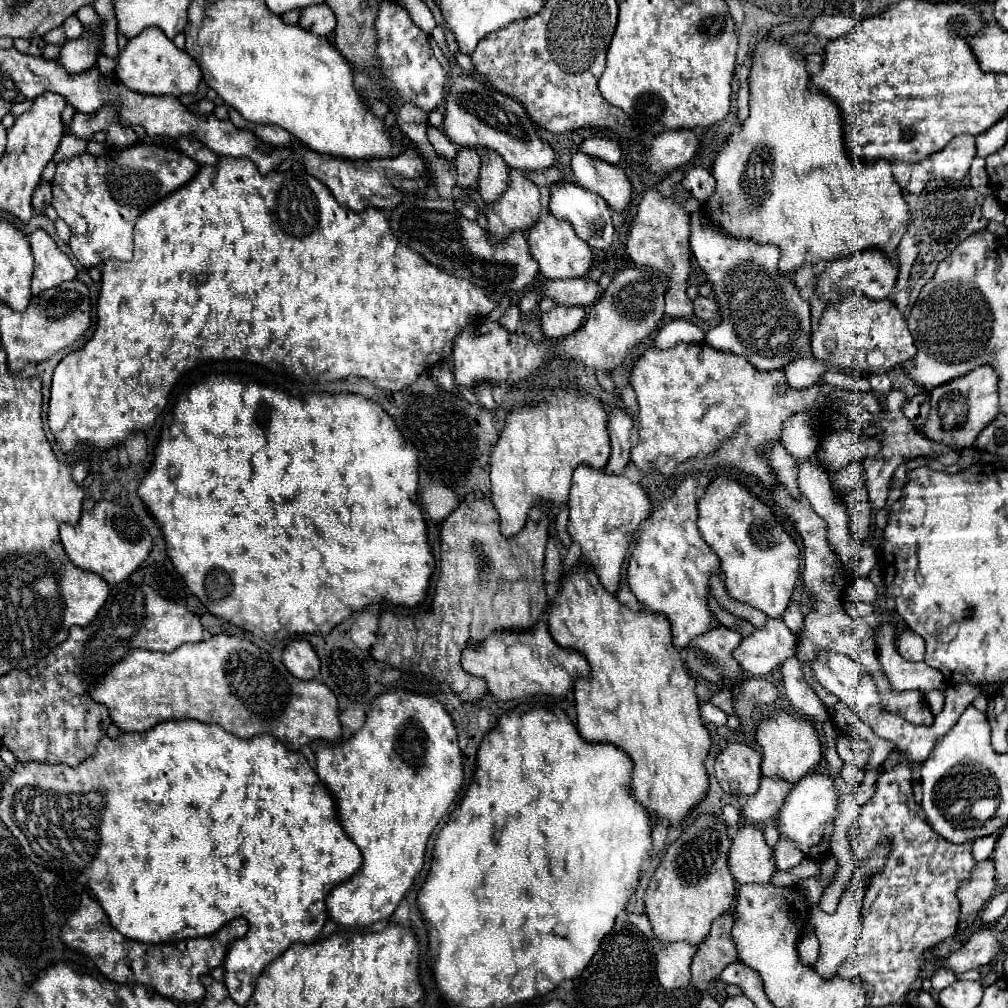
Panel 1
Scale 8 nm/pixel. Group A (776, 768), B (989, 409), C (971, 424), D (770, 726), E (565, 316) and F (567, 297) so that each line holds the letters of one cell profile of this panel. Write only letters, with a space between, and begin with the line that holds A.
A D
B C
E
F

